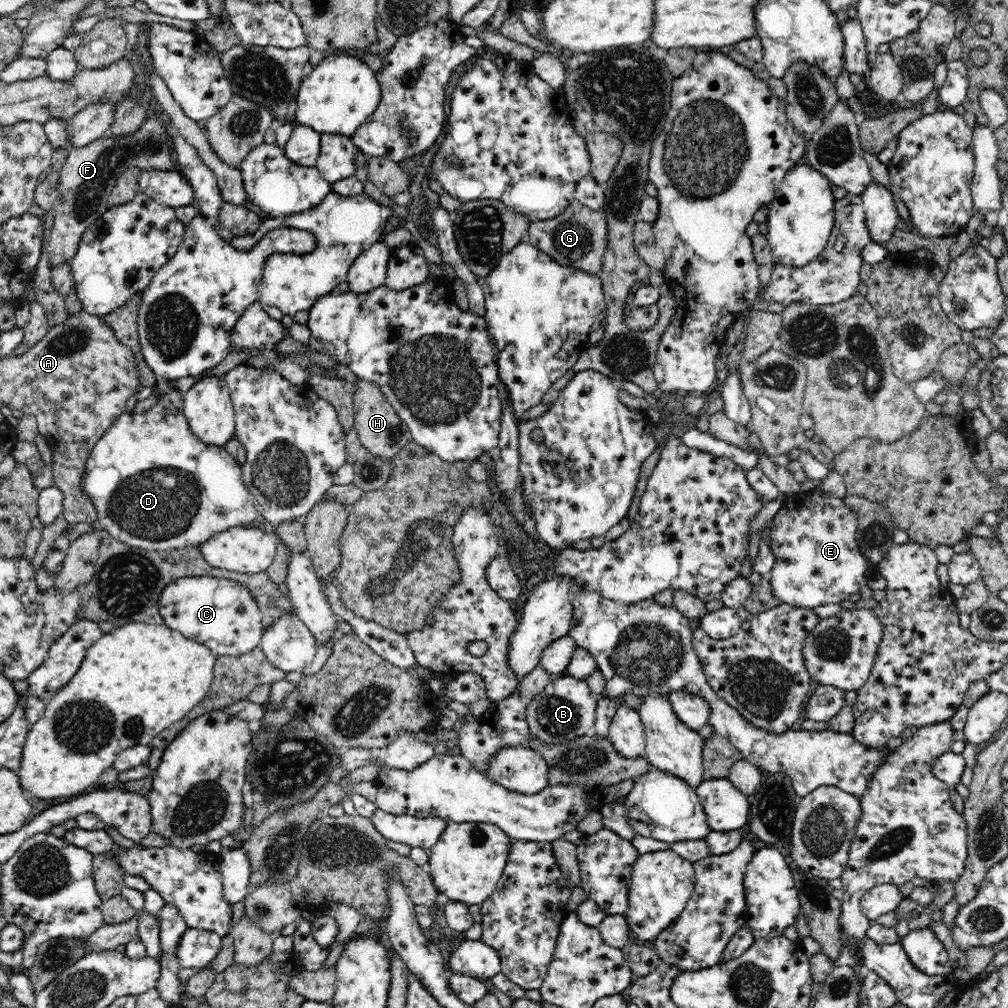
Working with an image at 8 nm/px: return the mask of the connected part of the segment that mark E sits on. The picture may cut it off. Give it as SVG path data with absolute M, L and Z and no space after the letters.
M815 487L808 492L789 493L778 513L765 526L770 537L770 550L774 555L774 566L768 576L772 593L782 603L797 608L814 609L824 604L840 604L847 599L859 596L864 585L869 585L876 572L876 566L867 562L856 542L858 519L843 499L834 498Z

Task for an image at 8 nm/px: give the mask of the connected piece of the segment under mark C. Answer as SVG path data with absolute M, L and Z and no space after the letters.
M186 576L166 585L159 601L159 614L164 625L178 630L199 644L205 644L217 657L241 656L255 650L261 644L262 612L250 591L238 582L213 576Z

